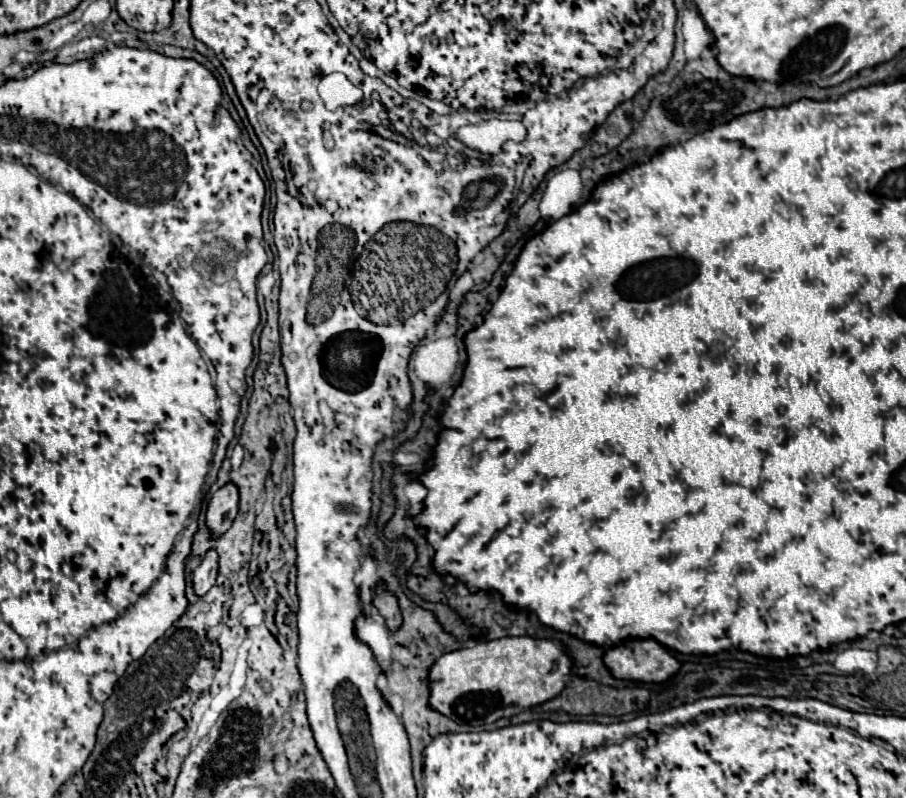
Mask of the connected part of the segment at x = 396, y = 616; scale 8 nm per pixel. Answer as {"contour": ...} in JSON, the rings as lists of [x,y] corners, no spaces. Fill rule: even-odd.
{"contour":[[[384,588],[376,590],[376,596],[374,596],[374,606],[378,608],[378,612],[384,616],[388,628],[396,630],[400,628],[402,624],[402,616],[398,612],[398,604],[396,604],[396,596]]]}

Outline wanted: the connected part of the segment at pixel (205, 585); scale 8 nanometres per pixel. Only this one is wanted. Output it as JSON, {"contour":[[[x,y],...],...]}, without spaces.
{"contour":[[[210,550],[202,564],[194,570],[192,574],[192,588],[196,596],[204,596],[216,582],[216,574],[218,574],[218,554],[214,550]]]}

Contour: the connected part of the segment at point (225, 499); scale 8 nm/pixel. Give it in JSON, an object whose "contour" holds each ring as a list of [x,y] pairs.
{"contour":[[[234,484],[222,486],[210,500],[206,510],[206,526],[212,538],[220,538],[238,514],[238,488]]]}

